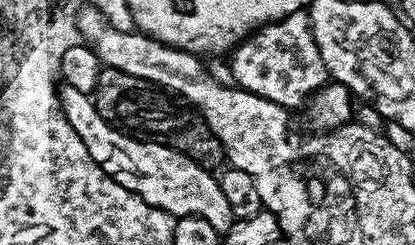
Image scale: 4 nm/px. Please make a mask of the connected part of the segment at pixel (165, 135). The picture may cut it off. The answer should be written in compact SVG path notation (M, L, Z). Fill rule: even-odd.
M101 68L94 100L102 119L118 129L162 141L209 171L219 170L225 164L224 148L220 146L220 140L209 131L204 118L191 105L174 99L173 94L161 89L159 85L153 85L151 81L126 75L126 71L121 69Z

